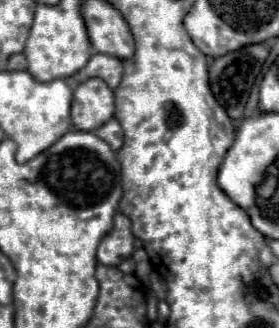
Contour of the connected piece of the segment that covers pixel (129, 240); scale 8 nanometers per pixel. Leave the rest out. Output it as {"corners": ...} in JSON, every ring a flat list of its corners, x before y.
{"corners":[[115,214,115,224,113,230,101,240,97,248,97,260,107,266,119,266,125,258,131,258,135,248,135,236,131,232,131,222,123,214]]}

